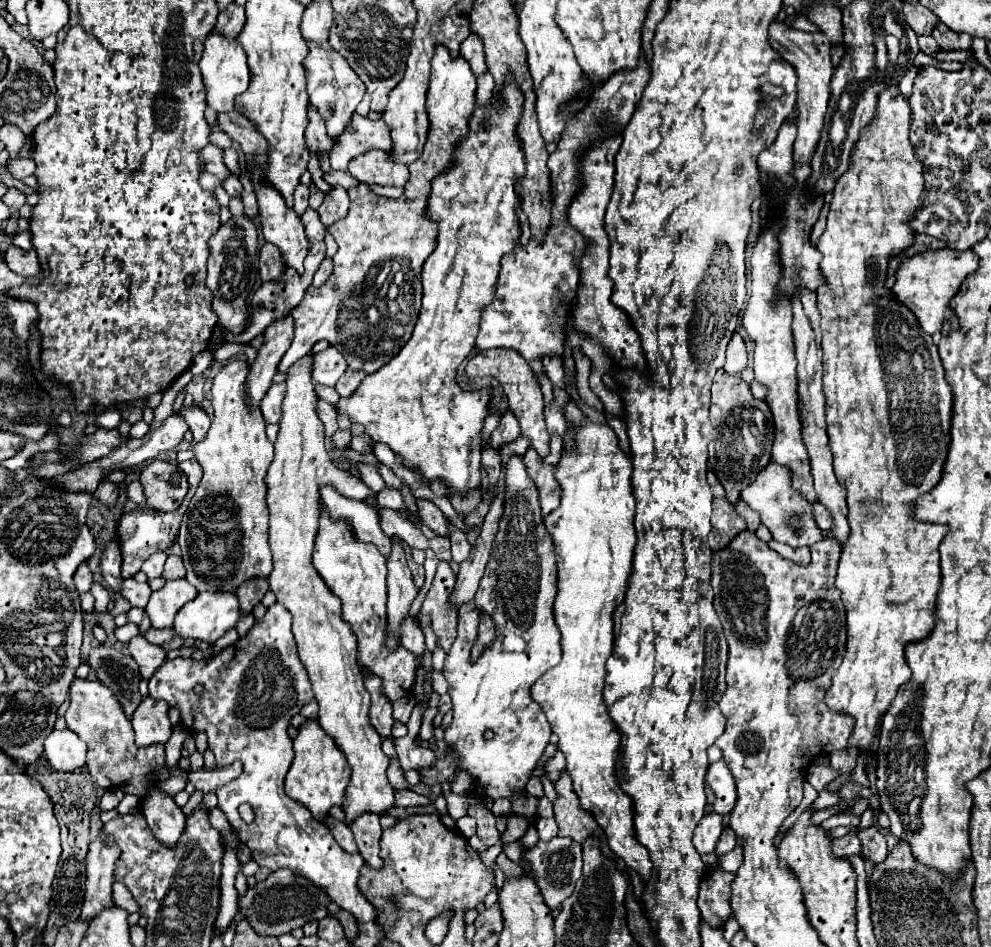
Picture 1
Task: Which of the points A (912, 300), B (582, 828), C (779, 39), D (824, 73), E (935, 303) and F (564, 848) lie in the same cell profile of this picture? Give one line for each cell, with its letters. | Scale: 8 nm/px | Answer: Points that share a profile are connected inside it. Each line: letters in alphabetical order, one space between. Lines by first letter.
A E
B
C D
F

